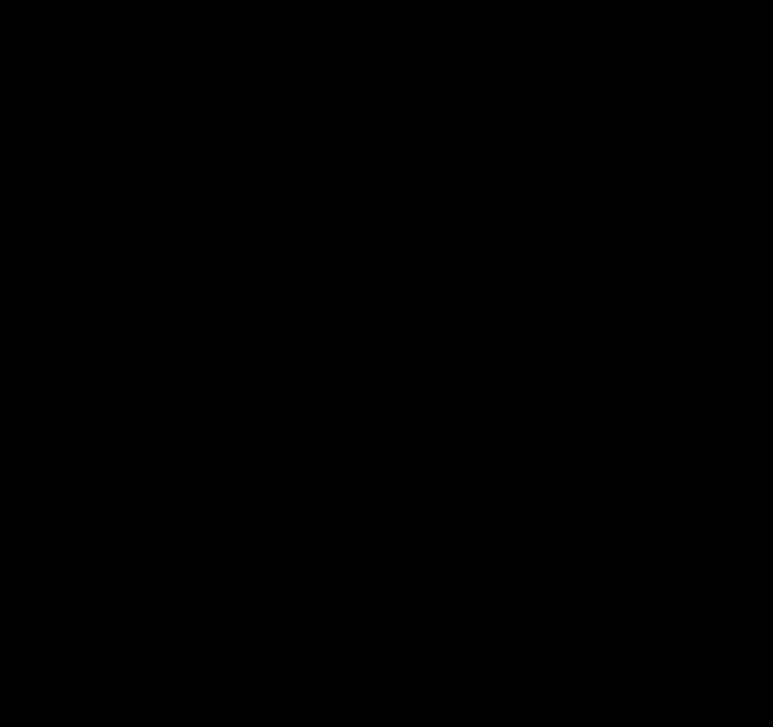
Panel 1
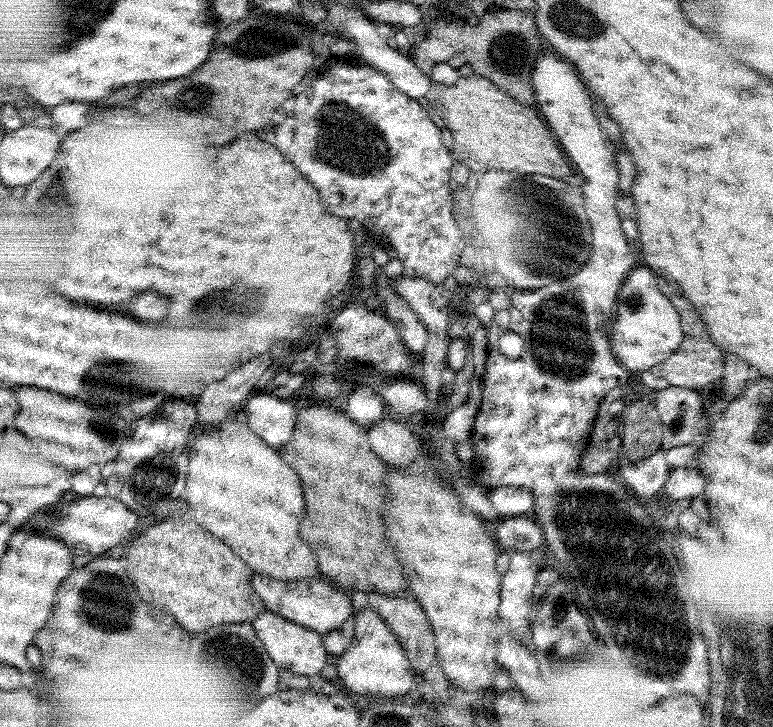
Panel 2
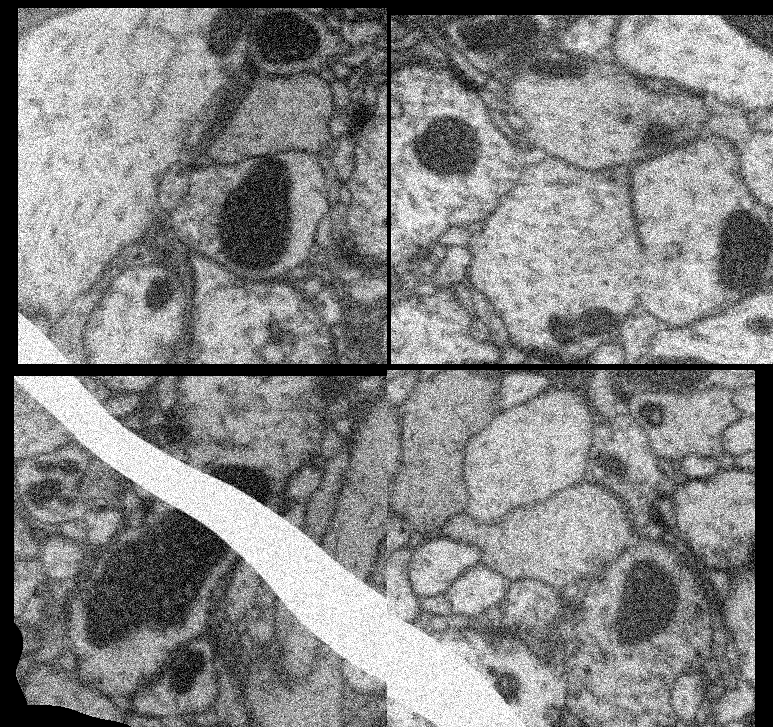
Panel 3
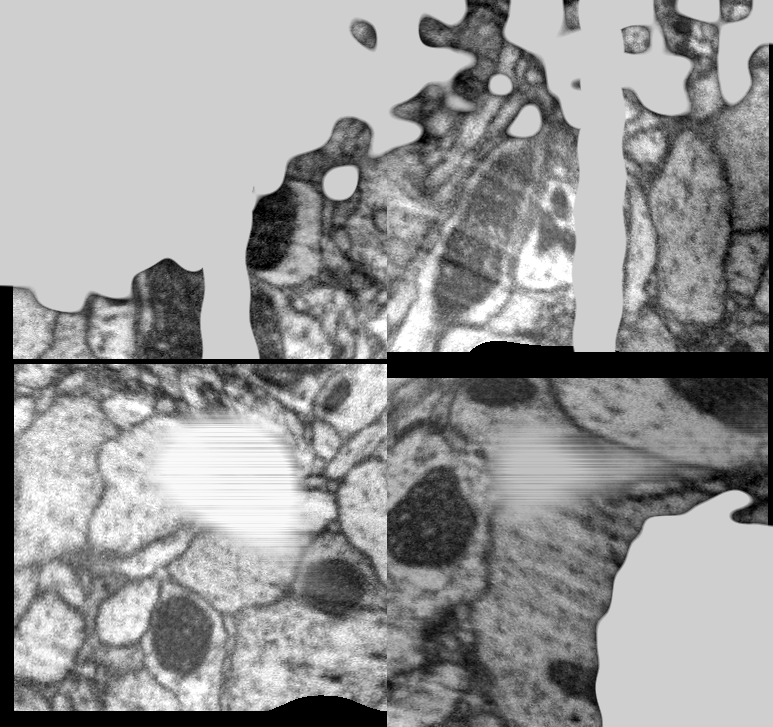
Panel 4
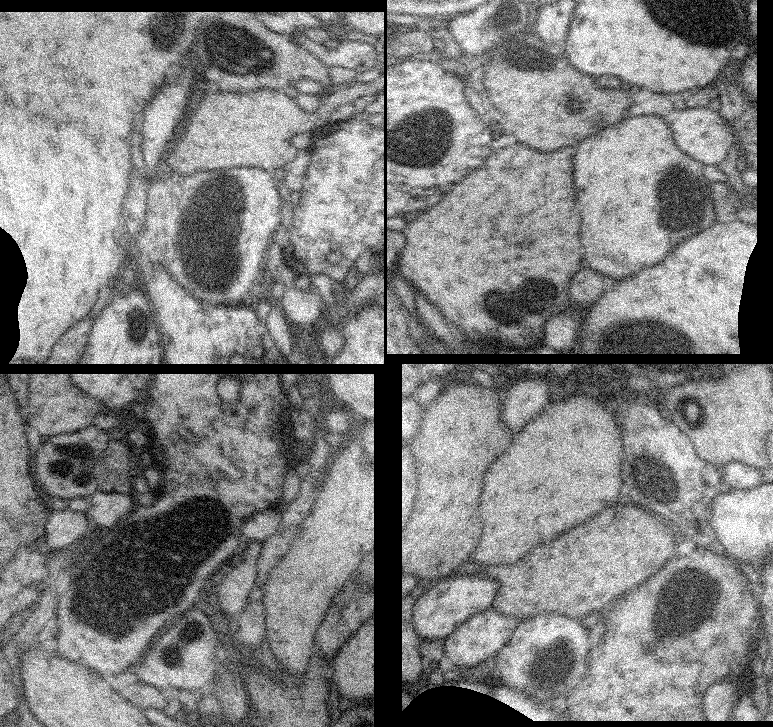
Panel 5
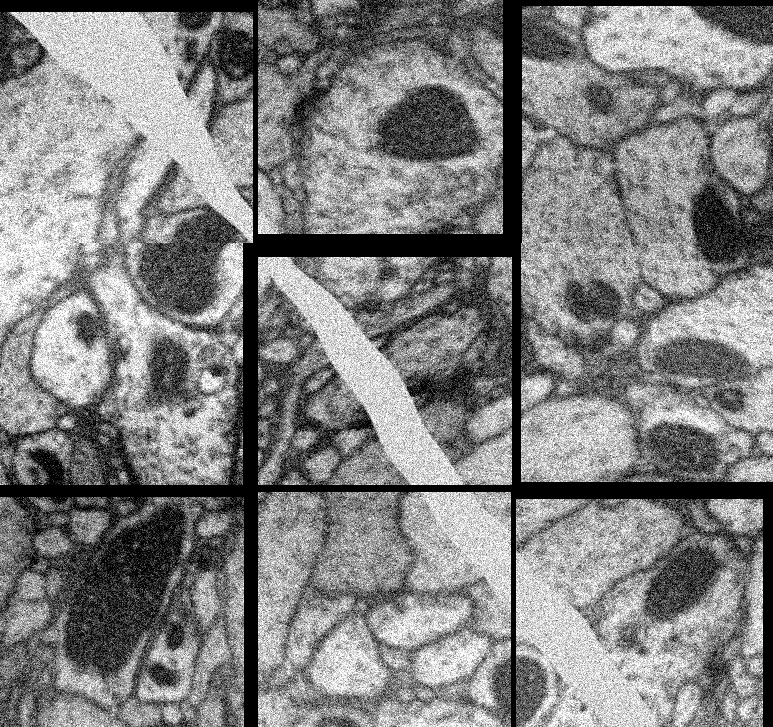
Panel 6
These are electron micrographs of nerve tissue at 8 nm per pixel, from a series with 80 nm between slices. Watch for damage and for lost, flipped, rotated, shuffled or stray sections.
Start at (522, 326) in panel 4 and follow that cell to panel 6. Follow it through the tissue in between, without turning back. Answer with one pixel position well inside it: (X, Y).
(134, 713)

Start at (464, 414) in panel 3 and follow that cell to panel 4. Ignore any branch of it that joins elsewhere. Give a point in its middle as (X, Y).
(764, 159)

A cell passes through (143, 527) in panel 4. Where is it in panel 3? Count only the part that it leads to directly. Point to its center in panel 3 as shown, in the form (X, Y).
(533, 449)

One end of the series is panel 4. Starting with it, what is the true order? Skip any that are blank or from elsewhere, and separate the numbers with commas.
4, 2, 6, 5, 3

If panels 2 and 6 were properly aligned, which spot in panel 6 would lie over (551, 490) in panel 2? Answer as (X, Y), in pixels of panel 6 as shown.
(176, 522)

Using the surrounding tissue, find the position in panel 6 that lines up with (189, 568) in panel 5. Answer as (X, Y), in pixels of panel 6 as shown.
(164, 577)

